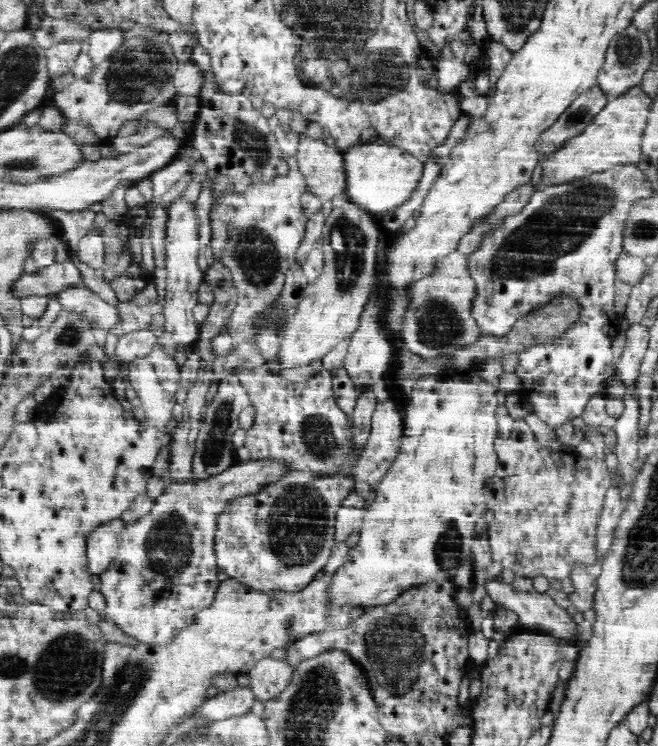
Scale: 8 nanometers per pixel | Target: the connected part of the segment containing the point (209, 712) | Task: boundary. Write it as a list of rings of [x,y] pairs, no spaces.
[[[238,686],[233,690],[220,693],[216,697],[208,698],[203,703],[199,715],[214,722],[246,716],[252,710],[256,699],[255,692],[250,686]]]

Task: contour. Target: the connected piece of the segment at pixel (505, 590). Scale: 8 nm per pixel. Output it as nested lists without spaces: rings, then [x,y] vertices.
[[[499,579],[488,584],[487,592],[491,594],[496,606],[515,610],[519,614],[521,624],[531,627],[532,630],[535,630],[534,632],[568,641],[572,645],[576,645],[579,654],[581,654],[581,650],[587,645],[588,641],[584,639],[582,632],[580,632],[580,624],[574,622],[572,615],[562,606],[558,606],[550,595],[538,593],[535,590],[523,593],[516,592],[512,586],[504,584]]]

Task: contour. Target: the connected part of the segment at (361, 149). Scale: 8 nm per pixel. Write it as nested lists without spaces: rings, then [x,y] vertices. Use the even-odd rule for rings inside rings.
[[[379,135],[374,136],[368,142],[359,139],[342,153],[346,181],[344,191],[348,194],[350,201],[375,216],[393,211],[397,206],[406,202],[416,190],[423,174],[425,161]]]

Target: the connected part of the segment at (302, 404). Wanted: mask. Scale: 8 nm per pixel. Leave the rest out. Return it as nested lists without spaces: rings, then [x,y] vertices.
[[[266,363],[234,371],[254,406],[254,422],[246,430],[245,442],[251,459],[281,464],[285,474],[306,472],[320,478],[345,478],[353,485],[366,482],[376,489],[400,456],[404,419],[401,406],[393,399],[377,404],[371,416],[369,438],[364,445],[358,445],[353,415],[343,412],[334,398],[332,370],[322,367],[317,374],[301,382],[284,378],[279,372],[274,374]]]

